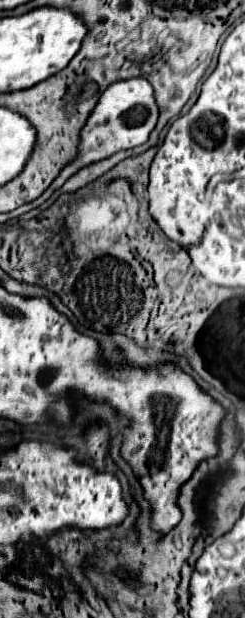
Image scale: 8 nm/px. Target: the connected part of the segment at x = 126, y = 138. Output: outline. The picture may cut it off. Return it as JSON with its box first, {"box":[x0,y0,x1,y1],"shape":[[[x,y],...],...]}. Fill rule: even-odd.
{"box":[35,78,159,204],"shape":[[[131,78],[131,80],[123,80],[123,82],[113,82],[101,94],[99,102],[91,110],[85,126],[79,132],[77,156],[65,168],[61,168],[59,176],[51,182],[51,186],[45,190],[45,194],[35,200],[35,204],[41,204],[43,200],[47,200],[49,194],[55,188],[63,186],[63,182],[71,174],[79,172],[81,168],[85,168],[85,166],[89,166],[89,164],[93,164],[97,160],[109,158],[111,154],[115,154],[119,150],[129,150],[129,148],[135,148],[135,146],[147,142],[149,132],[157,124],[157,116],[159,116],[159,108],[157,108],[157,104],[153,100],[153,88],[151,88],[151,84],[145,78]]]}

